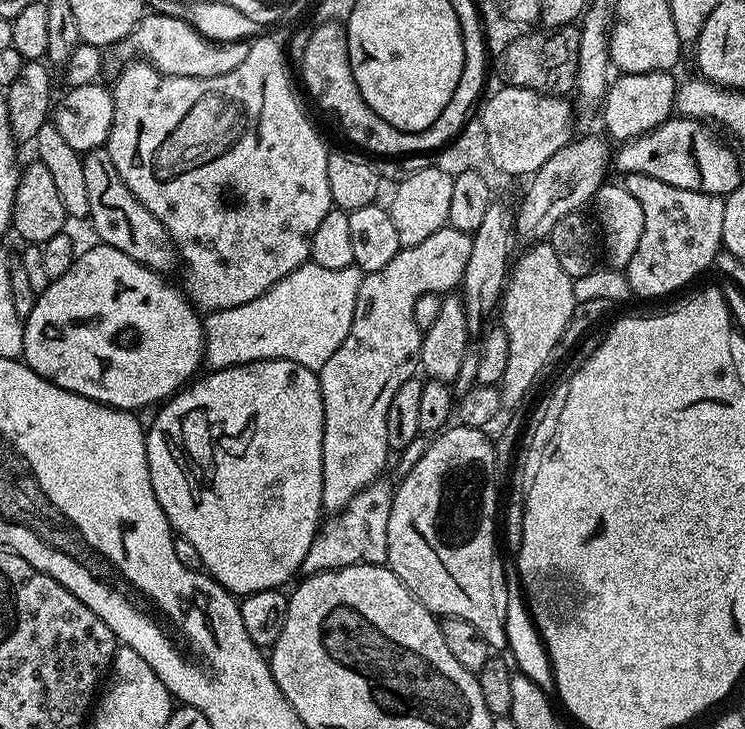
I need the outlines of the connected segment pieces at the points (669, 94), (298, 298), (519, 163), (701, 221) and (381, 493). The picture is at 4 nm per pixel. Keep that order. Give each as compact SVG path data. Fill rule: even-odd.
M671 71L647 72L646 74L626 72L617 75L609 83L608 91L604 93L602 113L604 112L605 130L603 129L603 131L613 141L623 142L632 140L635 136L646 134L650 130L654 130L659 124L666 123L676 107L678 80L672 75Z
M311 262L298 266L286 278L282 278L266 294L226 310L207 313L204 322L204 364L209 369L233 368L259 360L293 360L298 366L319 370L330 362L330 354L342 346L346 334L350 334L350 322L354 318L354 306L358 298L358 286L362 279L359 268L326 270Z
M503 86L488 101L485 99L484 112L479 115L485 126L486 146L489 148L489 165L508 176L531 177L550 158L550 154L558 154L562 146L566 146L574 136L572 133L572 108L565 97L560 94L535 92L525 88Z
M630 174L623 177L622 183L642 206L642 238L626 269L633 297L668 296L715 265L716 255L722 251L724 243L721 197L678 190L678 186L658 182L658 178L650 178L650 174Z
M377 478L373 484L367 484L362 491L354 494L354 498L341 512L329 515L320 525L314 542L310 542L310 550L306 550L306 558L302 558L300 572L304 576L313 576L319 572L329 572L335 568L345 568L355 564L388 563L388 527L390 526L390 506L392 505L393 485L387 484L384 478Z

